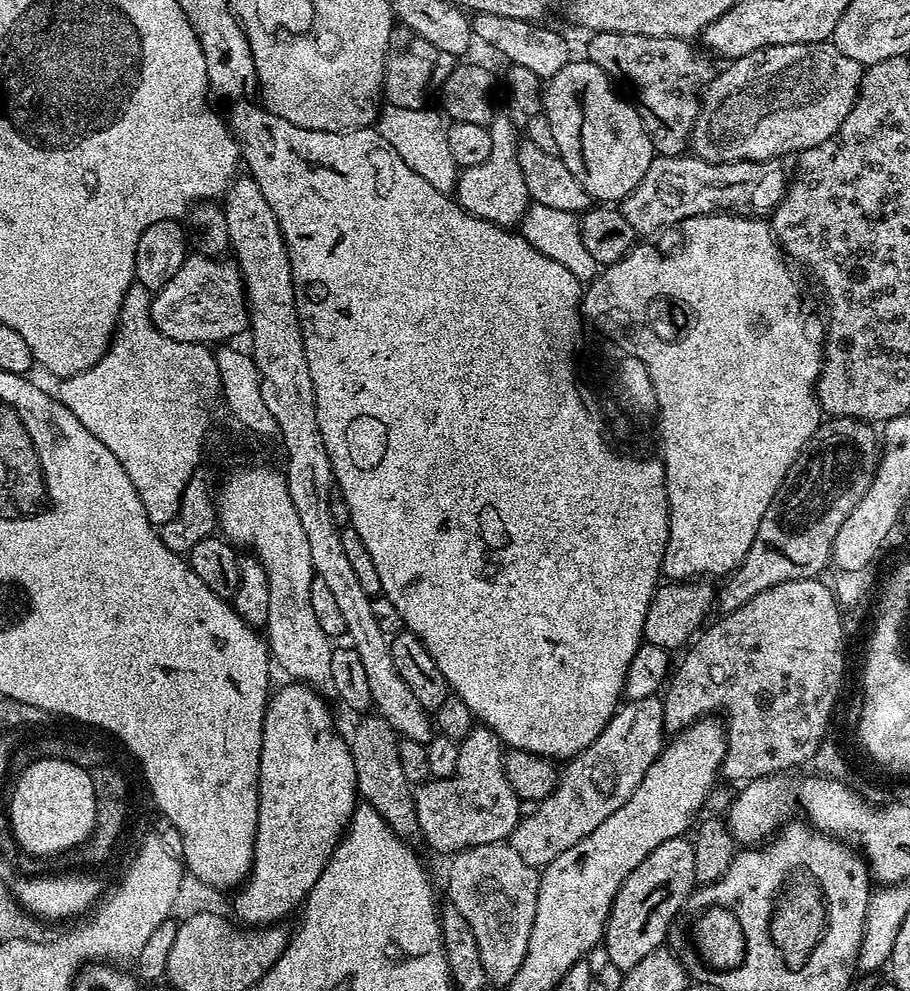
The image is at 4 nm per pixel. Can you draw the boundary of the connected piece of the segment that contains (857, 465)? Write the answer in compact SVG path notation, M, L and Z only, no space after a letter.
M841 416L828 418L812 435L812 441L802 450L794 466L786 474L778 494L766 506L766 514L762 514L762 522L758 522L758 534L746 554L746 558L723 581L718 588L718 608L727 614L738 610L738 606L746 606L750 598L762 594L762 590L770 590L770 586L778 586L782 582L795 580L815 580L823 577L824 567L832 564L832 547L834 538L842 522L850 518L850 510L862 502L866 490L870 490L870 482L876 473L876 465L882 451L881 441L871 423L863 420L847 420Z

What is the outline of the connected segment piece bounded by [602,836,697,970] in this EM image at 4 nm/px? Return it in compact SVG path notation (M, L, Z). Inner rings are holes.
M679 836L662 842L622 882L612 903L604 927L602 949L608 960L619 970L638 966L646 954L665 947L672 919L681 915L685 902L697 887L694 874L694 846L692 840Z

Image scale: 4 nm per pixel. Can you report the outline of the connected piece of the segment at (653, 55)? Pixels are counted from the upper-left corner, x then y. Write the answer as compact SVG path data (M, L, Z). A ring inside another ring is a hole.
M598 32L587 38L587 60L605 72L628 103L634 105L636 113L644 120L653 149L661 156L681 155L700 112L704 90L714 75L709 57L678 36Z

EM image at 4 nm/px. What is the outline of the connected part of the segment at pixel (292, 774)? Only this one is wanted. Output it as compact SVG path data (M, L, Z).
M288 682L285 688L271 693L268 707L264 710L260 805L252 869L232 900L235 919L248 926L267 926L283 921L283 916L303 905L314 882L318 882L333 848L339 844L358 803L354 758L349 752L349 741L345 737L343 740L332 729L332 716L320 696L323 695L307 684Z

